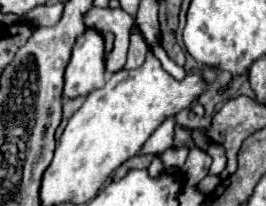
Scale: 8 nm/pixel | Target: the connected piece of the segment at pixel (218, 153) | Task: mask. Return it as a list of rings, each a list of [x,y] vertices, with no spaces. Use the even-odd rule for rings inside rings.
[[[212,144],[208,150],[206,150],[210,156],[212,156],[212,166],[210,166],[210,174],[220,174],[224,168],[226,168],[226,152],[220,144]]]

